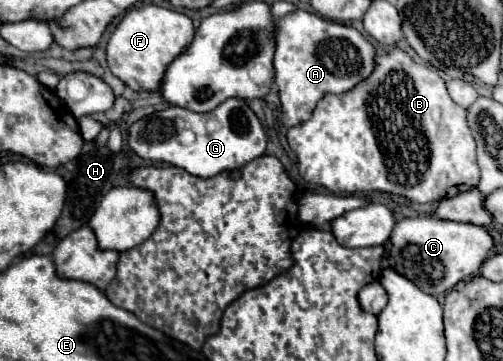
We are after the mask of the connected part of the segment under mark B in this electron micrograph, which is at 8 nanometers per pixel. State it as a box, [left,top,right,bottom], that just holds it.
[288,49,480,203]

